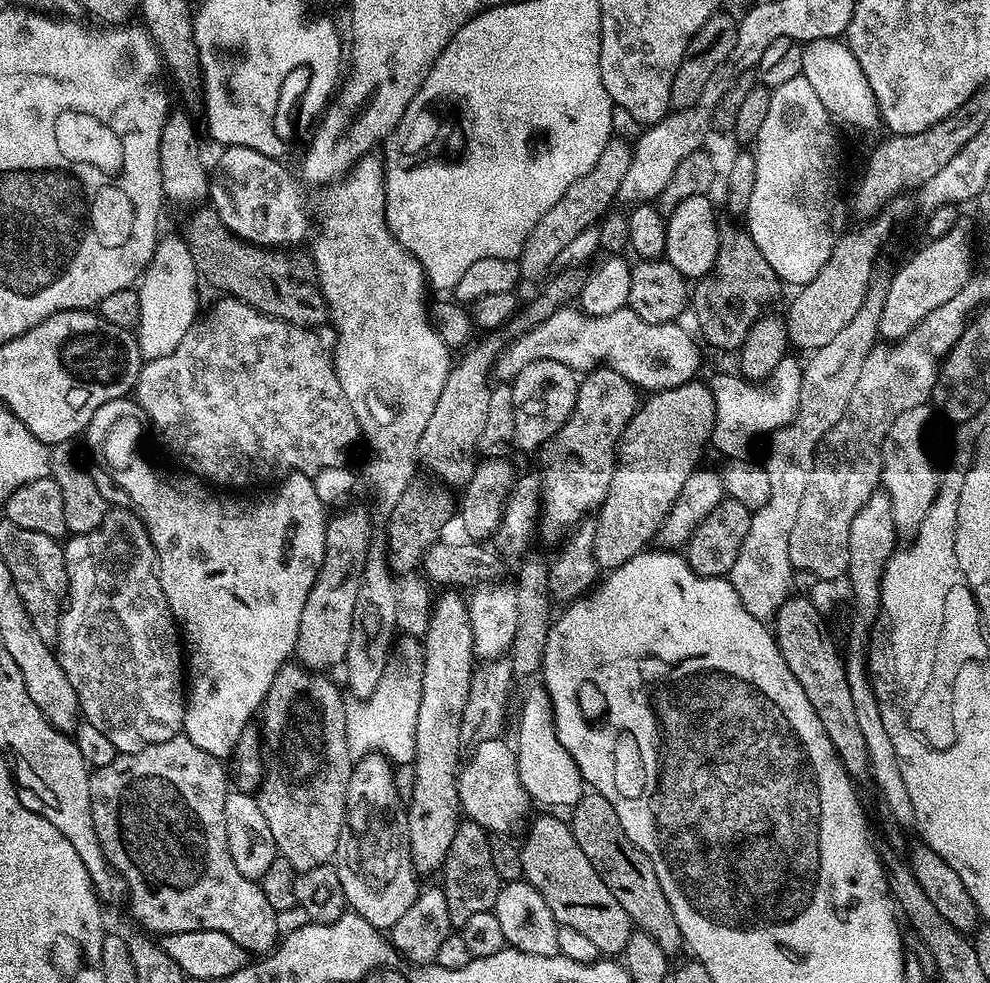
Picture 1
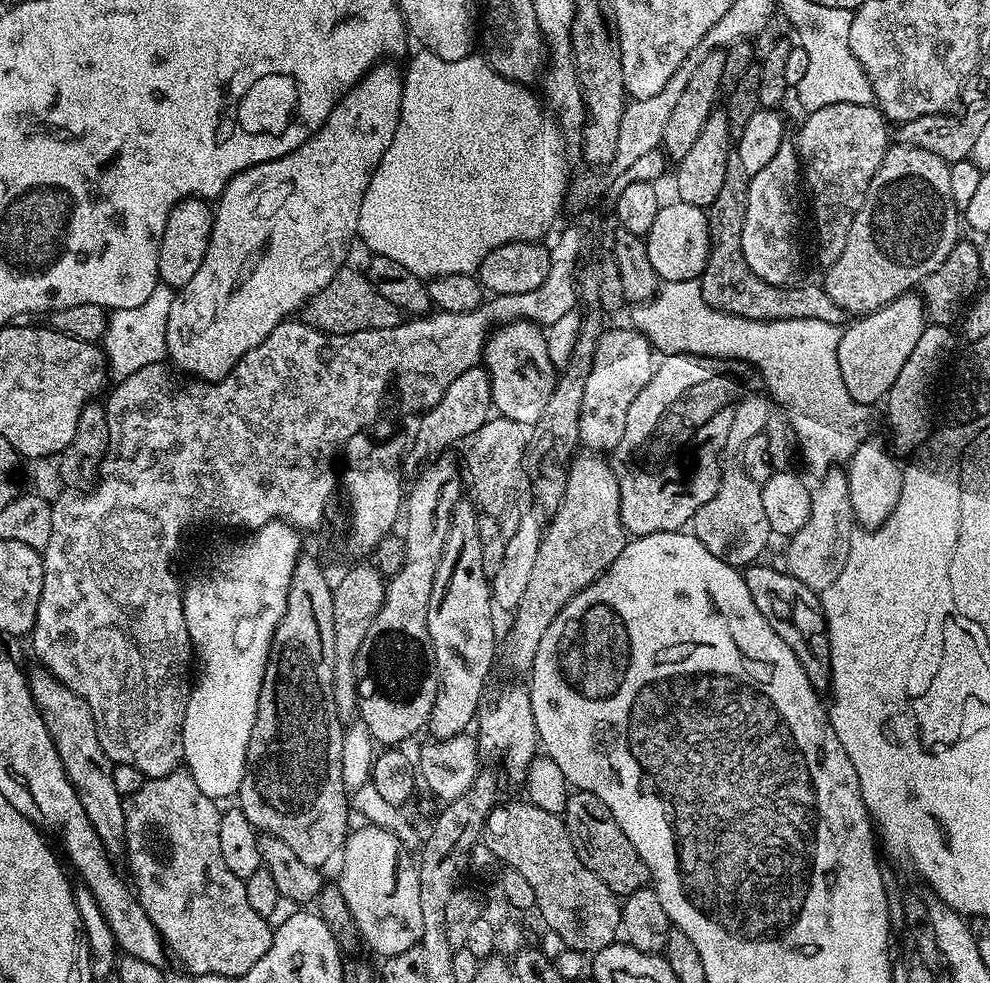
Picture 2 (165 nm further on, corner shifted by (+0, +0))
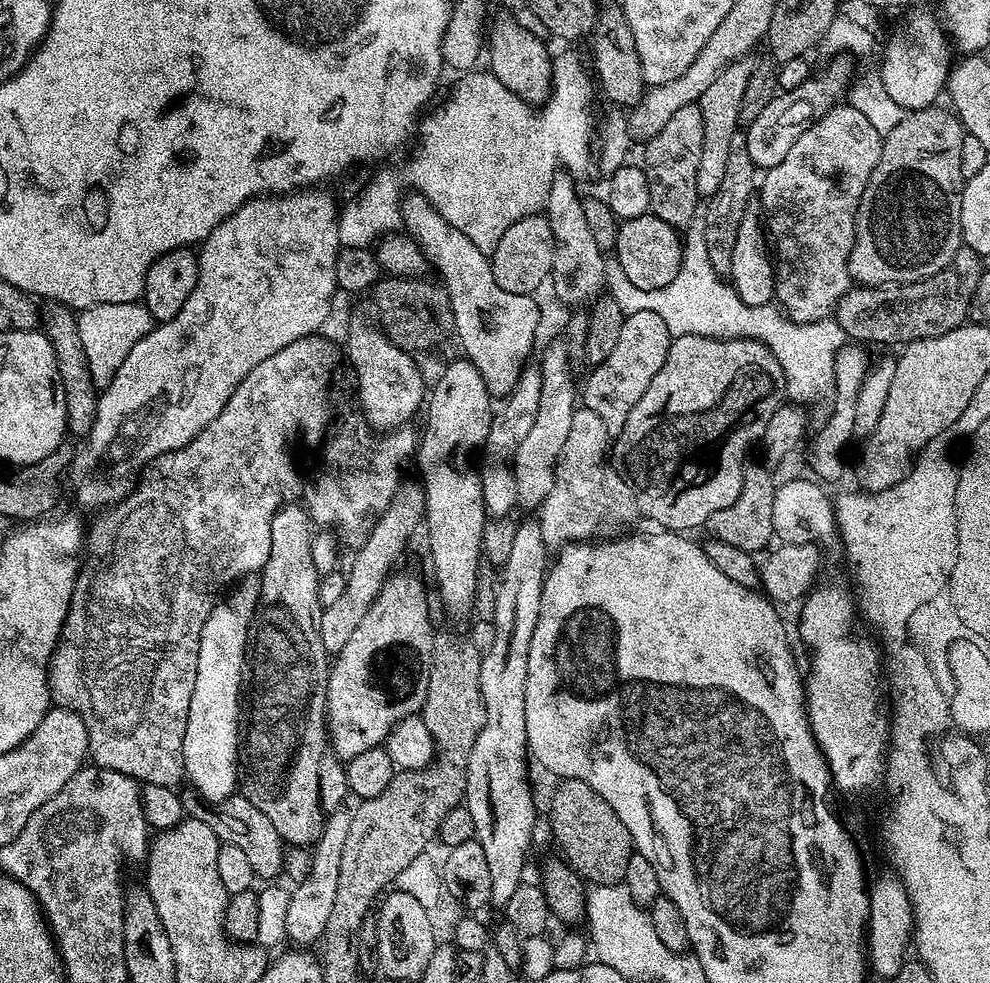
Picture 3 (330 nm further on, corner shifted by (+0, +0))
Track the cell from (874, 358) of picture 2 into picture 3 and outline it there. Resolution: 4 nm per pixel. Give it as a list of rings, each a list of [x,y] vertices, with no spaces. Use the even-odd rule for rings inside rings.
[[[847,344],[841,347],[835,356],[832,414],[825,422],[824,428],[819,430],[812,444],[812,468],[821,481],[836,482],[844,472],[841,454],[850,440],[855,437],[855,407],[858,392],[870,371],[870,363],[868,364],[868,356],[865,352],[867,351],[861,345]]]

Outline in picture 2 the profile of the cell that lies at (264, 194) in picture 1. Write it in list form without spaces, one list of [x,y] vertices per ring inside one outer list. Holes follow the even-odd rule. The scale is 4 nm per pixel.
[[[381,62],[365,72],[364,77],[334,106],[334,110],[330,110],[323,126],[309,140],[302,142],[298,150],[277,160],[267,160],[258,166],[234,174],[222,190],[222,194],[214,204],[212,233],[210,246],[206,250],[206,258],[202,258],[202,266],[198,266],[194,278],[190,278],[190,282],[186,282],[186,286],[175,293],[166,325],[167,359],[173,365],[176,363],[182,371],[189,372],[192,375],[189,377],[200,382],[215,382],[226,378],[226,374],[230,374],[232,367],[247,352],[254,350],[258,342],[265,340],[285,320],[295,317],[303,309],[305,302],[314,294],[318,294],[318,290],[322,290],[322,286],[326,286],[326,282],[330,282],[330,278],[334,278],[334,274],[338,274],[338,270],[345,267],[347,260],[344,259],[348,256],[348,247],[351,246],[352,240],[354,244],[357,239],[356,227],[358,226],[358,210],[362,210],[362,194],[366,194],[366,186],[370,186],[372,171],[376,169],[378,162],[382,162],[382,154],[386,154],[390,142],[394,142],[394,130],[398,130],[404,81],[401,69],[399,67],[396,69],[392,64],[395,63]]]

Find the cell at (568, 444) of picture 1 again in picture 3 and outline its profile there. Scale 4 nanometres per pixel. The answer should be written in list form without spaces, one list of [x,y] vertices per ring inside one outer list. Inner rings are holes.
[[[641,310],[625,316],[614,350],[606,357],[606,362],[591,369],[588,381],[584,386],[582,384],[583,407],[594,410],[594,414],[602,418],[609,437],[615,438],[622,430],[622,426],[626,426],[630,410],[634,410],[638,398],[646,394],[650,382],[654,382],[654,374],[662,370],[662,362],[666,362],[666,354],[673,339],[665,322],[662,322],[661,315],[654,314],[651,310]]]

